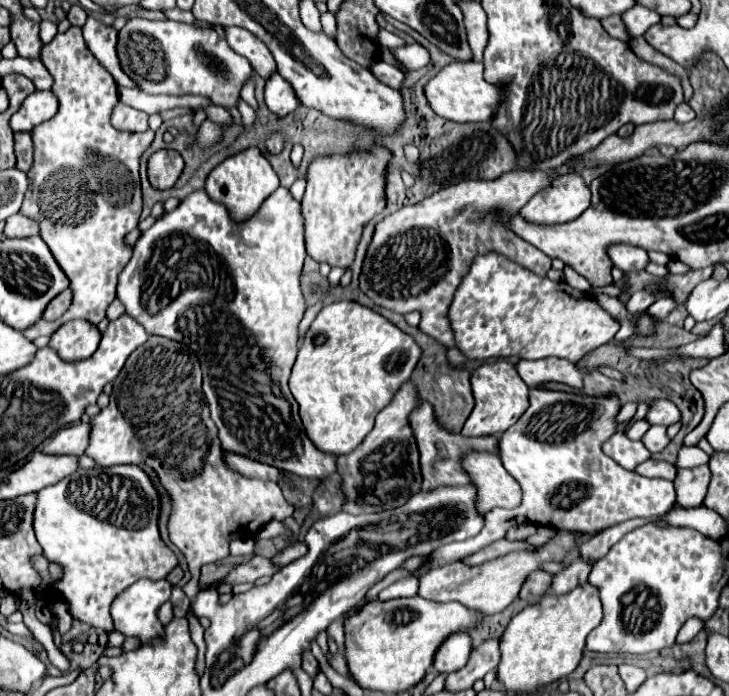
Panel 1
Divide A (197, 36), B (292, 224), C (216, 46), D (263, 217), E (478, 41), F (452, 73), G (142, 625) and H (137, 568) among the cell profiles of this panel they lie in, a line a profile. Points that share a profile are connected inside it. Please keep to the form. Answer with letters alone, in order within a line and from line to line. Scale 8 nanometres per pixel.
A C
B D
E
F
G
H

